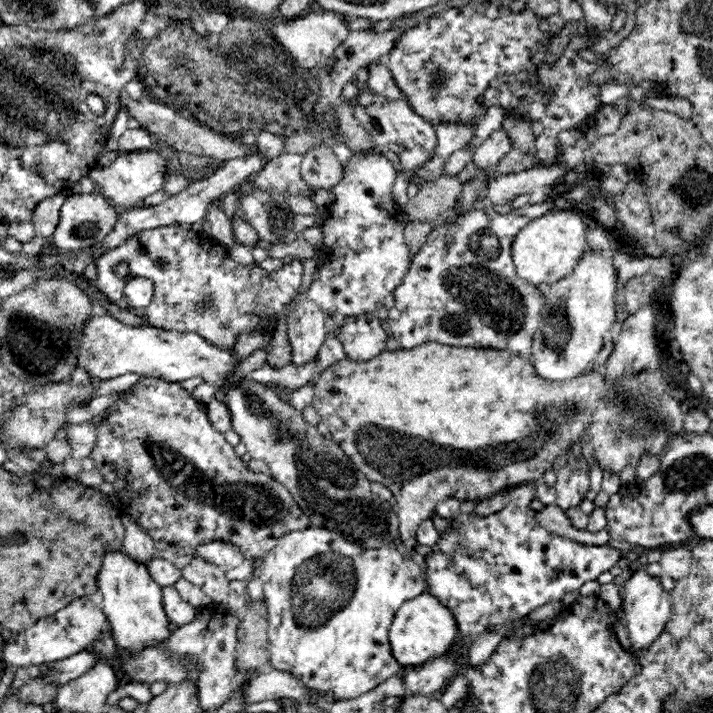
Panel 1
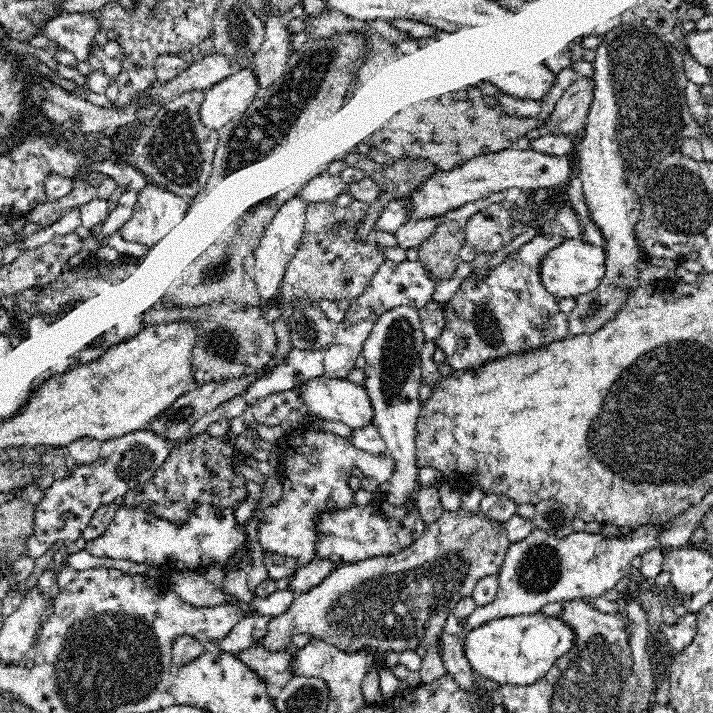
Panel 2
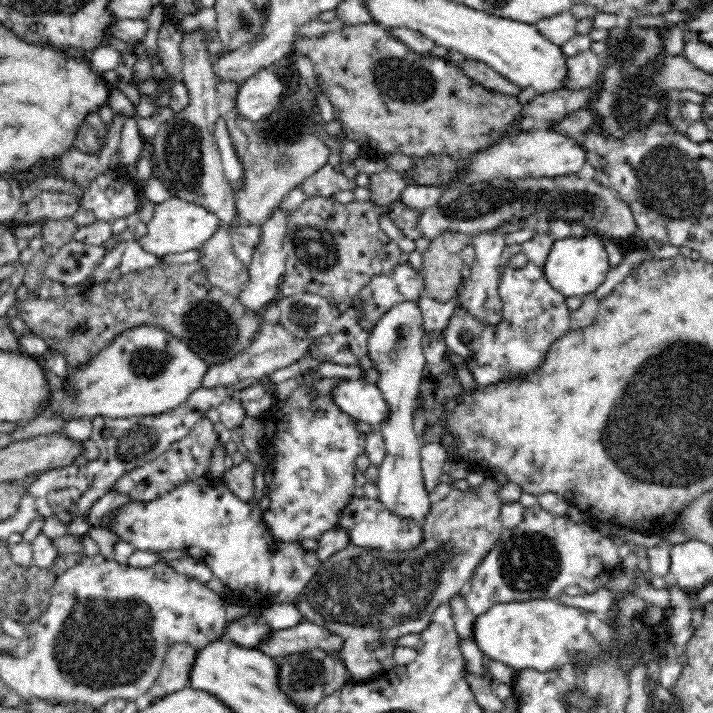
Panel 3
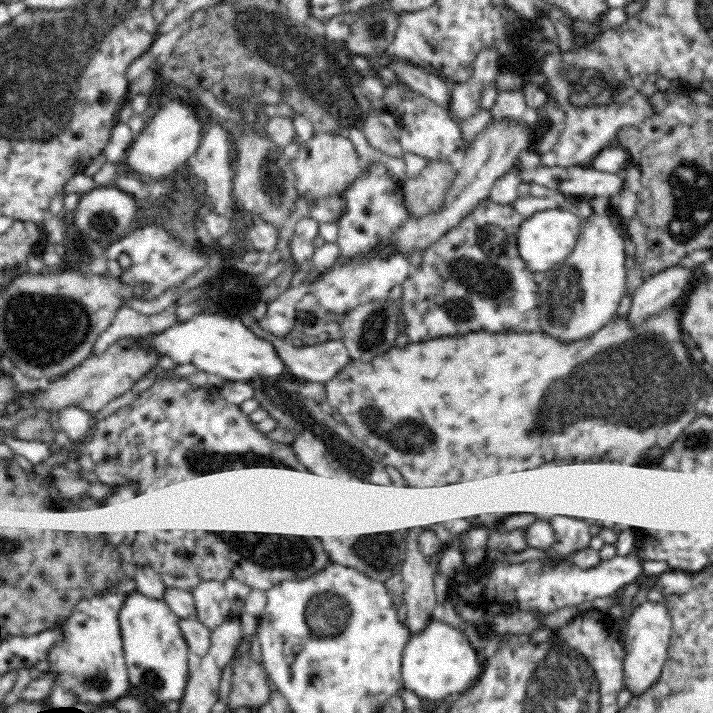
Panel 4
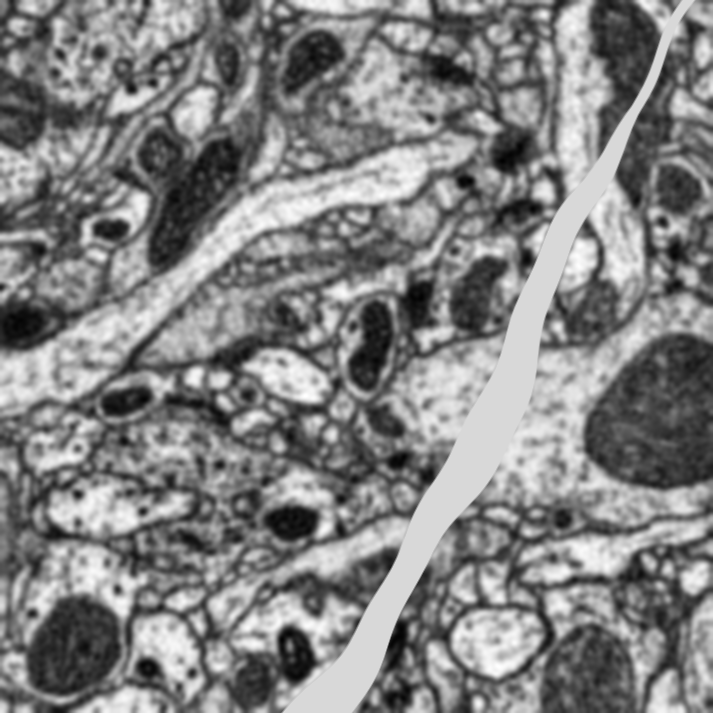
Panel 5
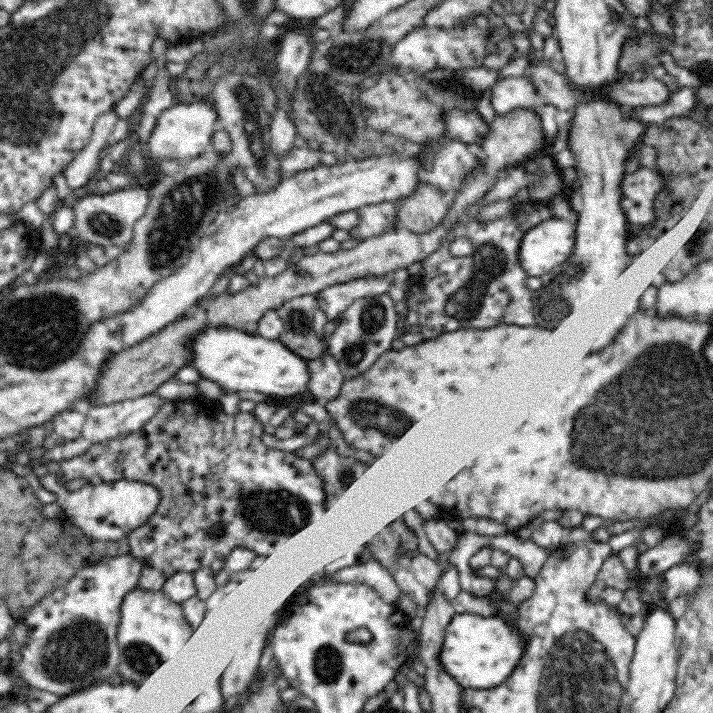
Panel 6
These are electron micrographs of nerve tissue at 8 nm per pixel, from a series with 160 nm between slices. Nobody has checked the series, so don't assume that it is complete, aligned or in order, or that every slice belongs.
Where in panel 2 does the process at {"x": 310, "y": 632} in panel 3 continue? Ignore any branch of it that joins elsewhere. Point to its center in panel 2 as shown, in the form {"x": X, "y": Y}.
{"x": 276, "y": 667}

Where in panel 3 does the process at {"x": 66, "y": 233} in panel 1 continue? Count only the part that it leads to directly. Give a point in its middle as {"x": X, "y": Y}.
{"x": 178, "y": 226}

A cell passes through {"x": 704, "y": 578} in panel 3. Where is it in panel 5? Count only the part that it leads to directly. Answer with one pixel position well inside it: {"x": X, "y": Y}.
{"x": 696, "y": 575}

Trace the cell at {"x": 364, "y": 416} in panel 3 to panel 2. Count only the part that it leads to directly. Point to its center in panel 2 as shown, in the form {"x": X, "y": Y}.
{"x": 338, "y": 400}

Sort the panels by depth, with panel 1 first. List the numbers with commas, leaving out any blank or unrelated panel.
1, 4, 6, 5, 2, 3

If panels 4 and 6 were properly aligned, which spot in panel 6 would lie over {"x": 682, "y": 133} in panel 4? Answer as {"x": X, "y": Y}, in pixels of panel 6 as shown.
{"x": 680, "y": 137}

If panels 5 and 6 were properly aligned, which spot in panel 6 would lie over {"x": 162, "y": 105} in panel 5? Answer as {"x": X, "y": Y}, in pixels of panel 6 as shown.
{"x": 173, "y": 107}

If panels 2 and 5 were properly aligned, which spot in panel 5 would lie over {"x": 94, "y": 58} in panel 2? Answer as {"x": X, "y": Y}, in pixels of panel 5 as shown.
{"x": 83, "y": 59}

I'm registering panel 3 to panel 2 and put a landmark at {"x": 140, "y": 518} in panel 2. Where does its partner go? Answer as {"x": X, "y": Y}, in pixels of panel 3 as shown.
{"x": 131, "y": 503}

